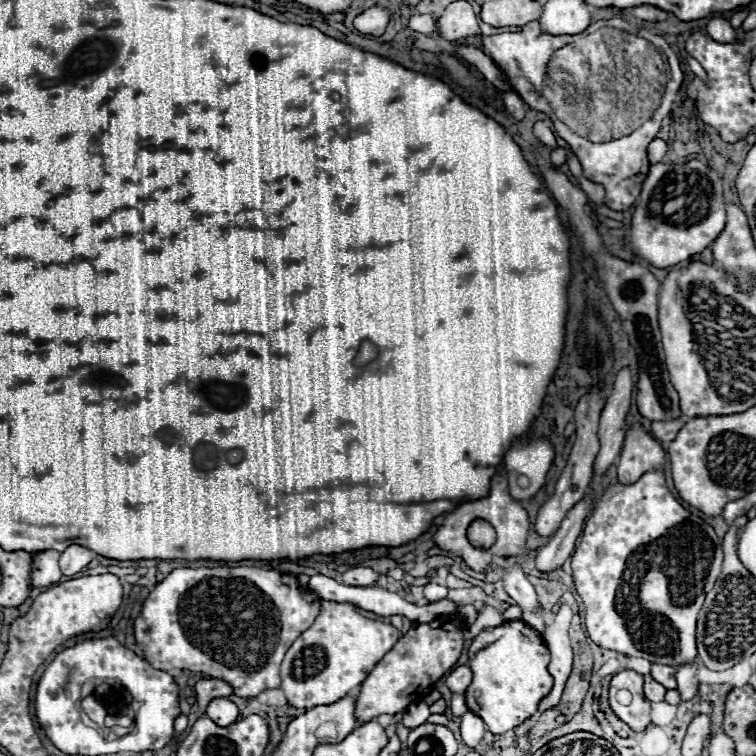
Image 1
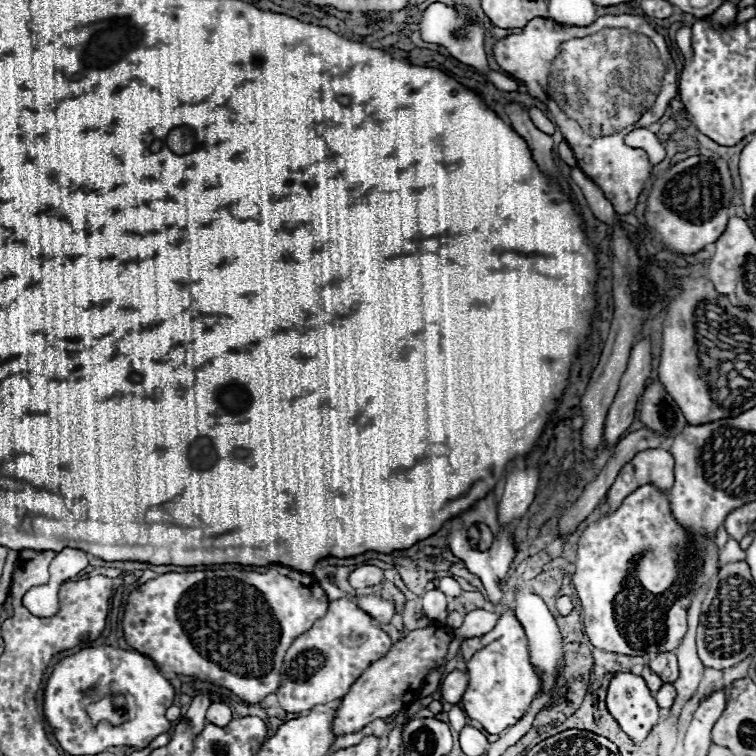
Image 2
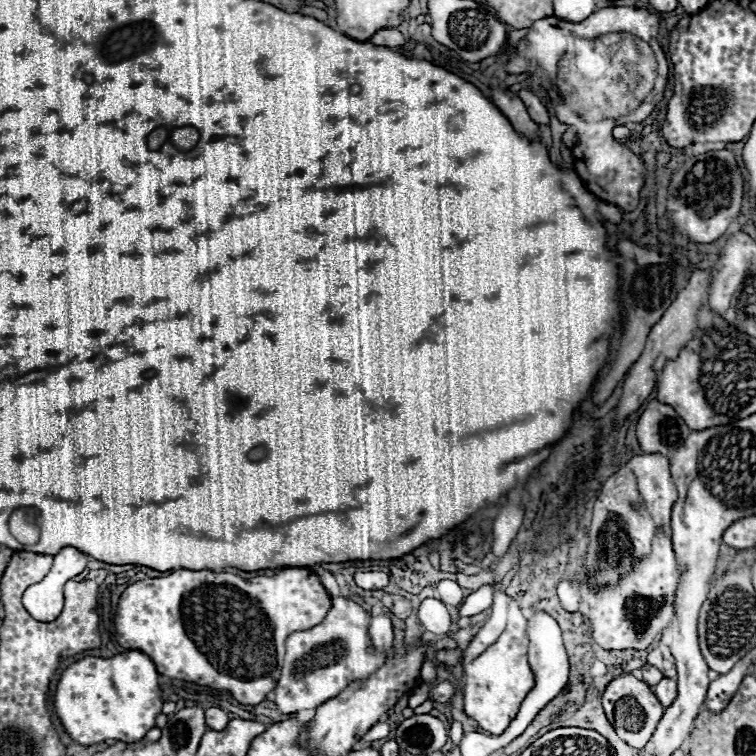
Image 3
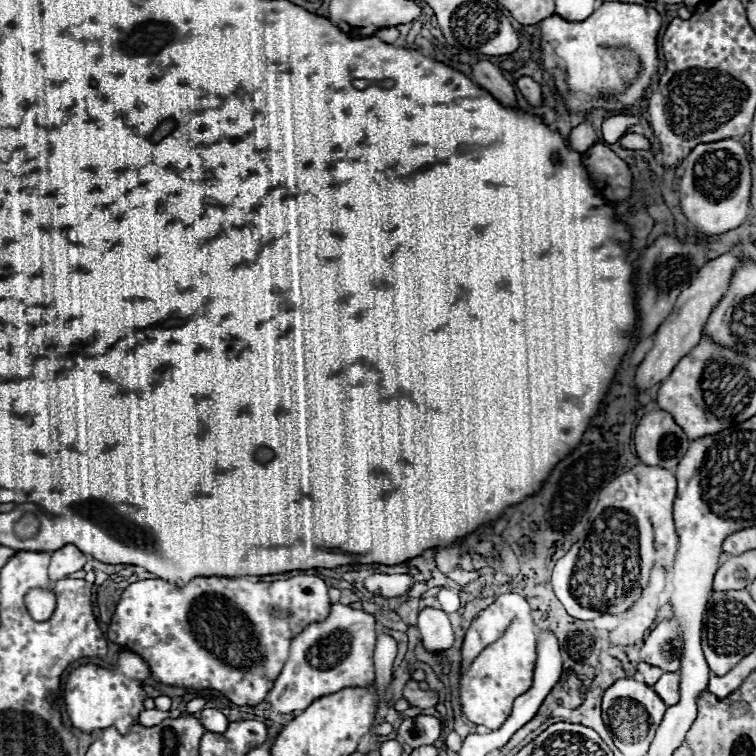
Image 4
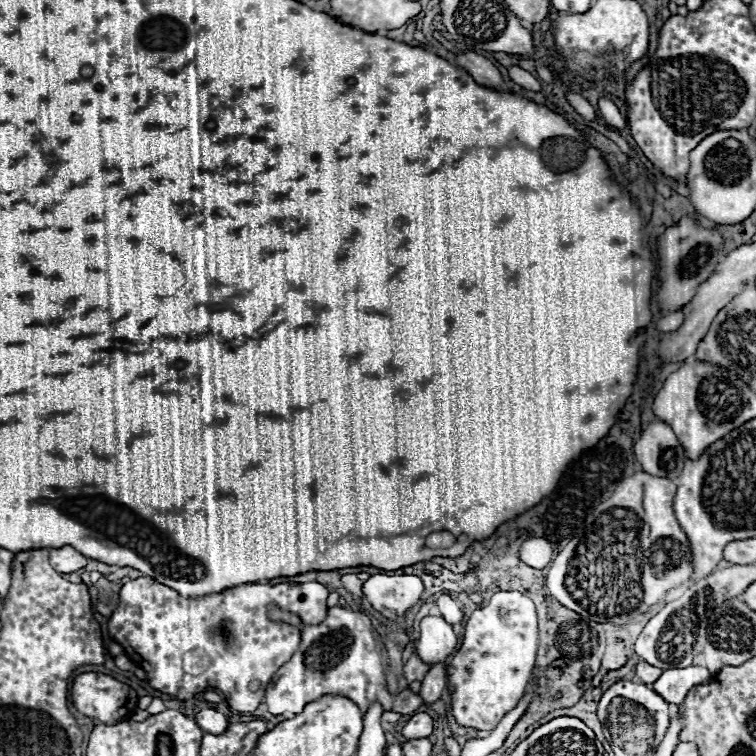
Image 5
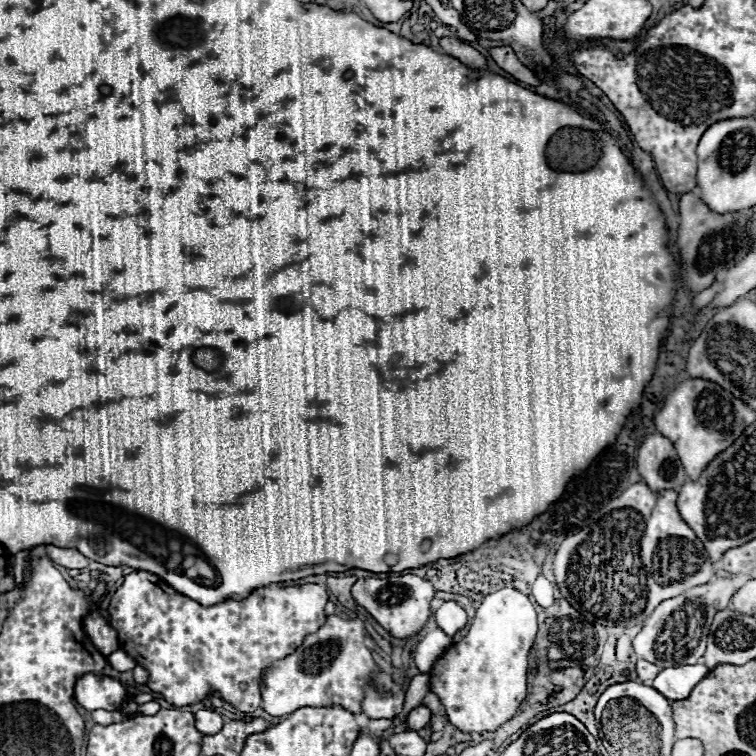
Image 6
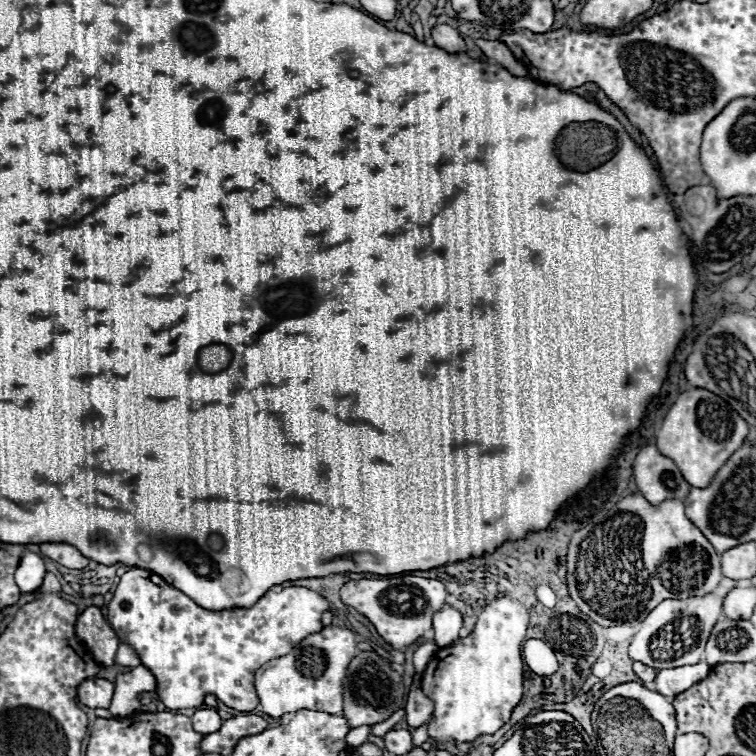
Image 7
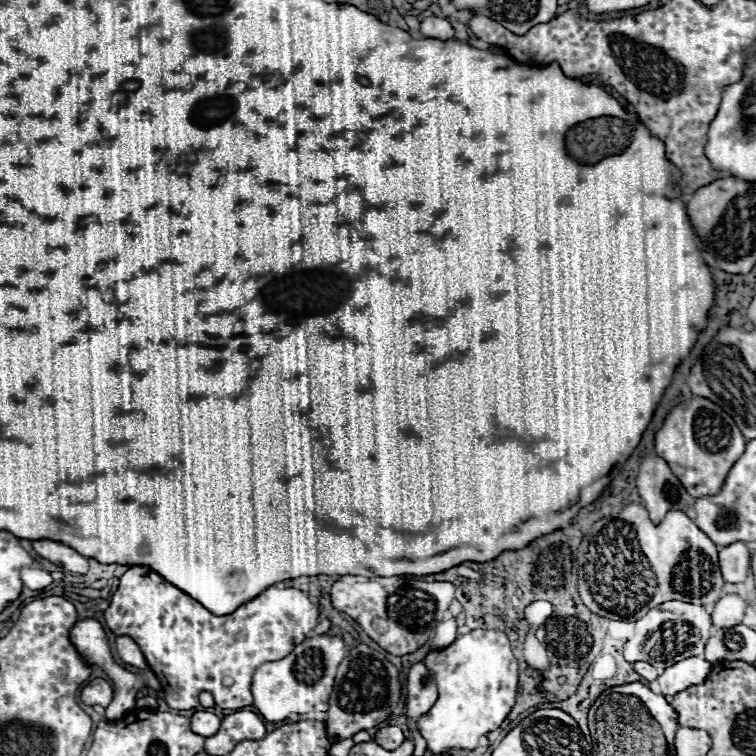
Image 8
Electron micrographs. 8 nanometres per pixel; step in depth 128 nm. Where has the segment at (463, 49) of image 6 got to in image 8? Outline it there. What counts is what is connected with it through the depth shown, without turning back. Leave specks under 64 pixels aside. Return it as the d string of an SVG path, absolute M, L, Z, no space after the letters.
M426 18L422 24L420 24L420 32L426 36L426 38L436 38L436 40L454 40L454 28L448 20L444 18Z

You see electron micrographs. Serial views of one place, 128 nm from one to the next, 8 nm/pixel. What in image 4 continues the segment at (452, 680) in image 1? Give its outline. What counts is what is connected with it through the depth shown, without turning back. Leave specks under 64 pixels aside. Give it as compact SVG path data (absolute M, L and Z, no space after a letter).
M410 680L404 686L404 698L412 706L418 706L418 708L430 708L430 706L436 706L438 704L438 692L436 690L426 690L426 692L420 690L416 680Z

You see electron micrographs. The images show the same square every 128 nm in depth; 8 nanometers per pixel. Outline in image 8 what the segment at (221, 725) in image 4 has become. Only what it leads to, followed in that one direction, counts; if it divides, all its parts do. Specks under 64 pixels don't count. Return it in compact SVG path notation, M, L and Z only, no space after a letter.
M196 712L192 716L192 732L208 738L208 736L214 736L220 728L220 718L212 712Z

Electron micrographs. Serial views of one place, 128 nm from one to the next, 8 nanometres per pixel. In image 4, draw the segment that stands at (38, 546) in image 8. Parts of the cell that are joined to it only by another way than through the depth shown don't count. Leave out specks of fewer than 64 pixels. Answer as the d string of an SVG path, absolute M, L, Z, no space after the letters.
M72 544L56 550L52 554L52 562L50 562L50 580L58 582L64 580L66 576L82 570L86 564L86 556Z

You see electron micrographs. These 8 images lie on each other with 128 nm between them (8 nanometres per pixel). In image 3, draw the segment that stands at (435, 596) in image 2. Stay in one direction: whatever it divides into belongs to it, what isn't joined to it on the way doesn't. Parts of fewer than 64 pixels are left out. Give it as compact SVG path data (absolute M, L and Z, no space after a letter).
M426 598L420 604L420 622L424 624L424 628L436 636L440 634L448 634L450 632L450 614L446 610L446 604L438 598Z

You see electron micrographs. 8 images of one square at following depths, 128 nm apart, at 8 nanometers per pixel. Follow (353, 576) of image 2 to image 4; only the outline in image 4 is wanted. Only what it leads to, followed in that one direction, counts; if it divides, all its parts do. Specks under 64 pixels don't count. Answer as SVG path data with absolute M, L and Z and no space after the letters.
M372 574L364 580L364 586L384 598L396 598L410 590L414 580L408 574Z

